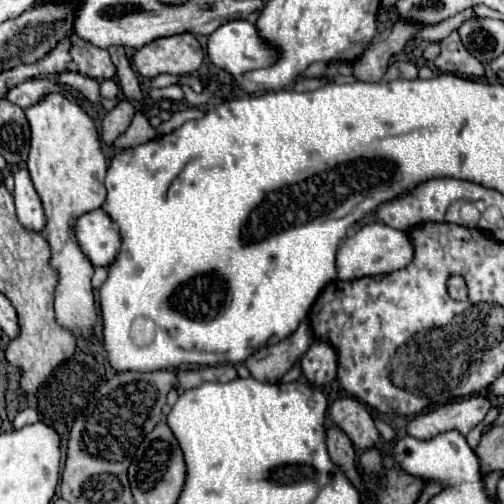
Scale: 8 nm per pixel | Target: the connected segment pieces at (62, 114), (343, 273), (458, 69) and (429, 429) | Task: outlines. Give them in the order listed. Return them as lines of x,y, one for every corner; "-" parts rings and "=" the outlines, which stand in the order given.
59,93
47,95
41,103
25,109
31,123
31,149
27,167
35,191
43,203
47,225
45,239
51,247
51,267
57,271
59,281
55,287
55,315
61,327
91,339
97,323
97,307
93,301
93,265
81,251
75,239
75,221
89,211
95,211
105,201
105,171
107,163
101,153
101,143
91,117
77,103
67,101
=
369,223
363,229
359,229
353,237
347,237
339,245
337,273
339,273
339,279
343,279
343,281
385,275
385,273
407,267
407,263
411,263
411,259
413,259
413,253
415,253
415,245
411,243
407,231
387,227
385,223
=
453,31
449,37
445,37
441,43
441,53
435,59
437,69
445,73
455,75
467,75
467,77
483,77
483,65
477,61
461,43
457,31
=
471,395
467,399
445,403
431,413
415,417
409,423
407,433
421,441
433,439
443,431
459,431
461,435
467,435
477,423
485,419
491,407
493,403
487,395

